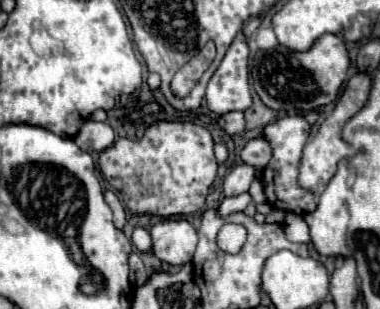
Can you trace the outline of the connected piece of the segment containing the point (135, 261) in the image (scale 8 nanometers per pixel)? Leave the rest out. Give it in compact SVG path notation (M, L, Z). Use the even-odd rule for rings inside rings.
M133 251L129 255L129 281L131 281L133 287L141 287L141 285L147 283L147 279L149 279L149 273L147 273L147 269L145 269L139 253Z

